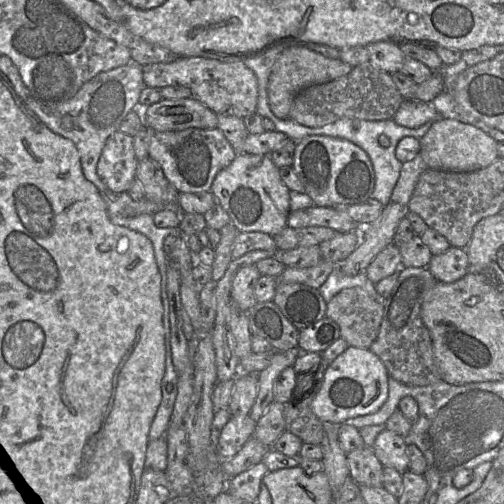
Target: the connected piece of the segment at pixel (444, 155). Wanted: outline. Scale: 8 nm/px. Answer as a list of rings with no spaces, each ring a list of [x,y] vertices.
[[[438,119],[419,140],[419,153],[431,169],[470,172],[489,166],[499,157],[497,141],[477,126],[455,119]]]

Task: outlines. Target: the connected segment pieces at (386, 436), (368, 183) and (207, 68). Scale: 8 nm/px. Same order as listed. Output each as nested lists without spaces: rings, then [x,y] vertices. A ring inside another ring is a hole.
[[[384,429],[381,431],[372,449],[384,467],[391,467],[404,473],[409,469],[407,442],[402,436]]]
[[[325,135],[307,136],[297,141],[292,166],[314,205],[357,204],[372,196],[375,186],[372,162],[363,149],[349,140]]]
[[[178,57],[172,62],[152,63],[143,66],[143,80],[146,86],[152,88],[163,88],[170,85],[186,86],[191,90],[191,97],[206,105],[217,115],[230,114],[244,119],[256,112],[257,77],[243,59]]]

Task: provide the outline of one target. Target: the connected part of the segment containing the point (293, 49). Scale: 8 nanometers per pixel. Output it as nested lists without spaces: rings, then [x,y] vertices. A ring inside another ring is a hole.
[[[296,40],[282,41],[278,60],[272,66],[268,83],[268,99],[272,112],[280,119],[289,118],[295,96],[303,89],[346,75],[352,66],[340,59],[328,58]]]

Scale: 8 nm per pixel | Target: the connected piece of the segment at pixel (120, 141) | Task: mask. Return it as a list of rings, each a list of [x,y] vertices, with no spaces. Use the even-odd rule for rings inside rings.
[[[116,131],[107,140],[100,156],[98,176],[111,191],[127,192],[136,180],[137,166],[134,136]]]

